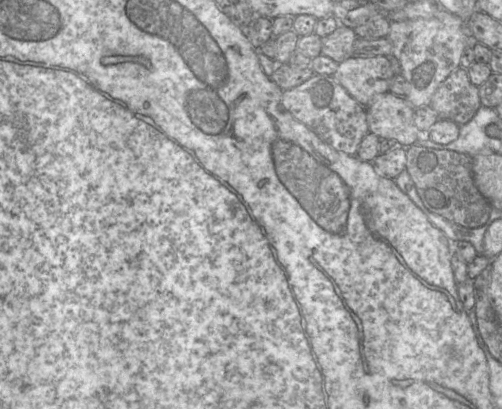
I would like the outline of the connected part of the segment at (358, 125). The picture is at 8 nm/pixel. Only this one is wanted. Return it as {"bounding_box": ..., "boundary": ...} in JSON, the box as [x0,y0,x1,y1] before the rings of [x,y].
{"bounding_box":[282,74,369,155],"boundary":[[[314,74],[303,84],[283,90],[282,105],[297,120],[312,129],[334,149],[348,155],[356,155],[360,143],[369,132],[367,112],[333,75]]]}

